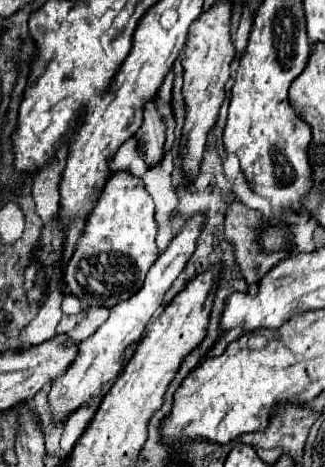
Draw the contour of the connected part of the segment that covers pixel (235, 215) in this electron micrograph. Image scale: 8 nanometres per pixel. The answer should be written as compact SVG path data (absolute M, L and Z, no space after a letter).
M241 201L229 203L229 215L225 215L225 239L233 245L237 265L249 285L257 283L265 271L269 271L279 259L287 257L285 251L265 253L257 243L257 231L261 227L261 213L249 209Z

